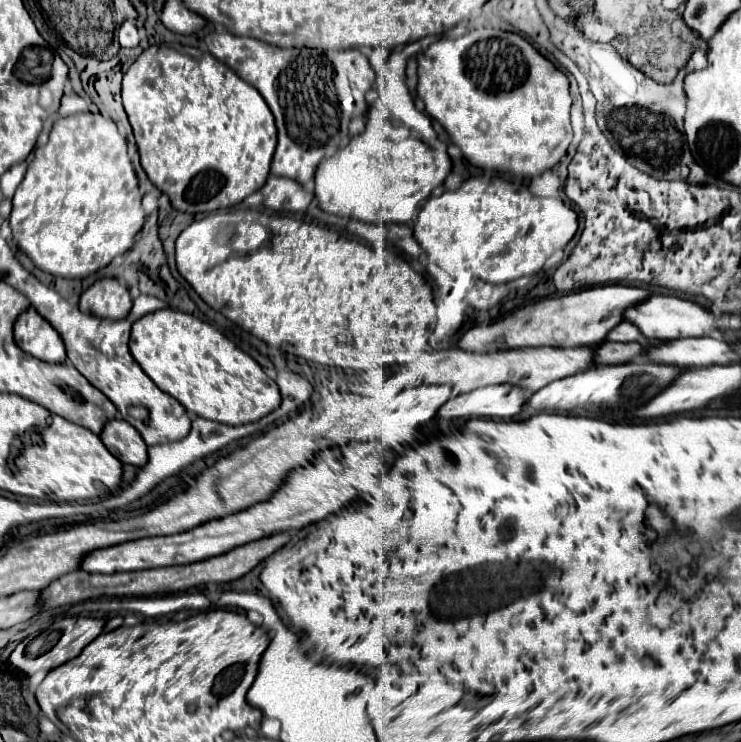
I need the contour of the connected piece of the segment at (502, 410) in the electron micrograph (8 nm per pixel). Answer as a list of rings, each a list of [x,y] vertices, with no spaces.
[[[512,385],[482,387],[446,401],[438,409],[438,419],[458,419],[458,417],[498,417],[510,419],[526,403],[526,393]]]

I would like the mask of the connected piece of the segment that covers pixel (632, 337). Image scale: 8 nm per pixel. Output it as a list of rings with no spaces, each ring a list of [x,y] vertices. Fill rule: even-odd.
[[[618,323],[608,335],[606,341],[620,341],[620,343],[630,343],[630,341],[640,341],[640,331],[632,323]]]

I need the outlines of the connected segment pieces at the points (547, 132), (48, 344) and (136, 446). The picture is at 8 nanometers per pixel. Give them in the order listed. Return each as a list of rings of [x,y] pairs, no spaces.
[[[472,29],[456,39],[438,39],[418,55],[418,95],[426,111],[448,131],[464,157],[476,167],[540,175],[554,167],[572,141],[568,77],[542,57],[524,37],[510,31]]]
[[[28,307],[22,311],[14,323],[14,339],[20,349],[46,363],[64,363],[64,343],[58,331],[40,315],[36,309]]]
[[[112,419],[110,423],[106,423],[100,433],[100,439],[106,449],[122,463],[142,467],[148,461],[146,443],[142,441],[140,433],[122,419]]]

